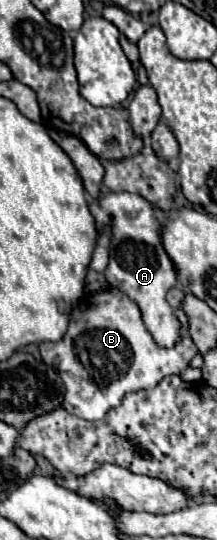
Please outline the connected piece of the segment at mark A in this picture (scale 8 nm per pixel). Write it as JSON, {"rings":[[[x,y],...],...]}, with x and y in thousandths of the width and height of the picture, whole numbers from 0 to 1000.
{"rings":[[[484,356],[465,367],[410,374],[410,389],[438,404],[447,430],[512,422],[502,452],[502,493],[484,500],[484,519],[585,544],[659,578],[659,596],[705,619],[733,641],[797,641],[825,630],[825,596],[760,556],[770,537],[816,522],[797,485],[760,470],[733,444],[733,407],[705,400],[696,378],[594,356]]]}

